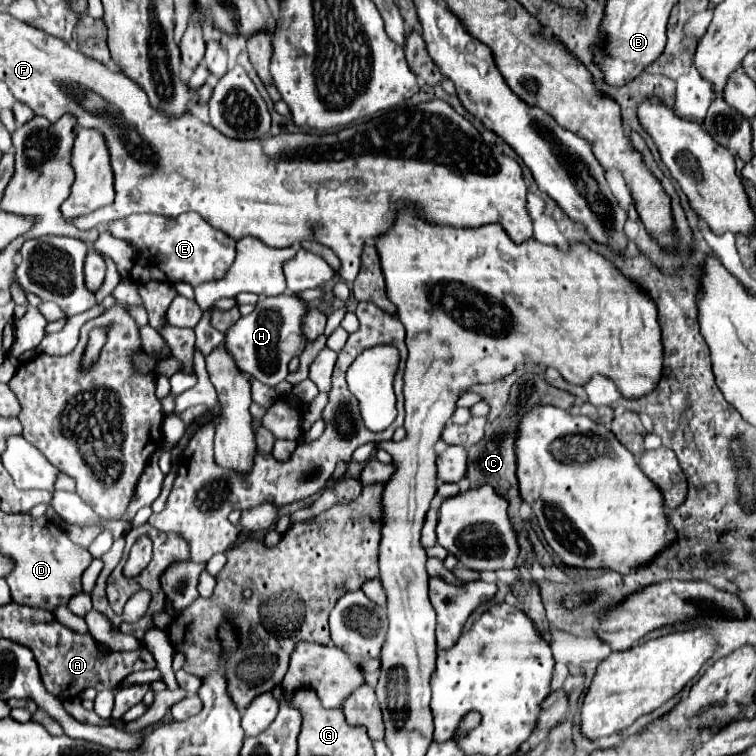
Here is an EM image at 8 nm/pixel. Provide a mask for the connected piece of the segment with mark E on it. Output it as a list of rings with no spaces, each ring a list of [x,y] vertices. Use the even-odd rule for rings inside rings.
[[[185,212],[179,218],[161,218],[157,214],[133,214],[129,218],[109,222],[109,232],[111,236],[133,244],[137,260],[131,278],[137,284],[157,280],[169,284],[185,282],[195,288],[203,282],[223,278],[235,258],[235,240],[209,226],[197,212]],[[141,248],[147,252],[147,258],[155,268],[153,274],[141,274]]]

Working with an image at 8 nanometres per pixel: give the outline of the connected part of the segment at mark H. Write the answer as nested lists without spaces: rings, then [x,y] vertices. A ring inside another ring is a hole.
[[[279,294],[279,296],[259,296],[255,310],[247,316],[241,316],[225,334],[225,346],[233,354],[237,366],[249,376],[257,378],[267,386],[277,386],[287,378],[287,364],[291,358],[301,356],[303,348],[315,340],[325,328],[327,316],[321,314],[315,306],[309,312],[309,304],[297,294]],[[311,314],[309,318],[305,318]],[[305,318],[305,332],[303,332]]]

